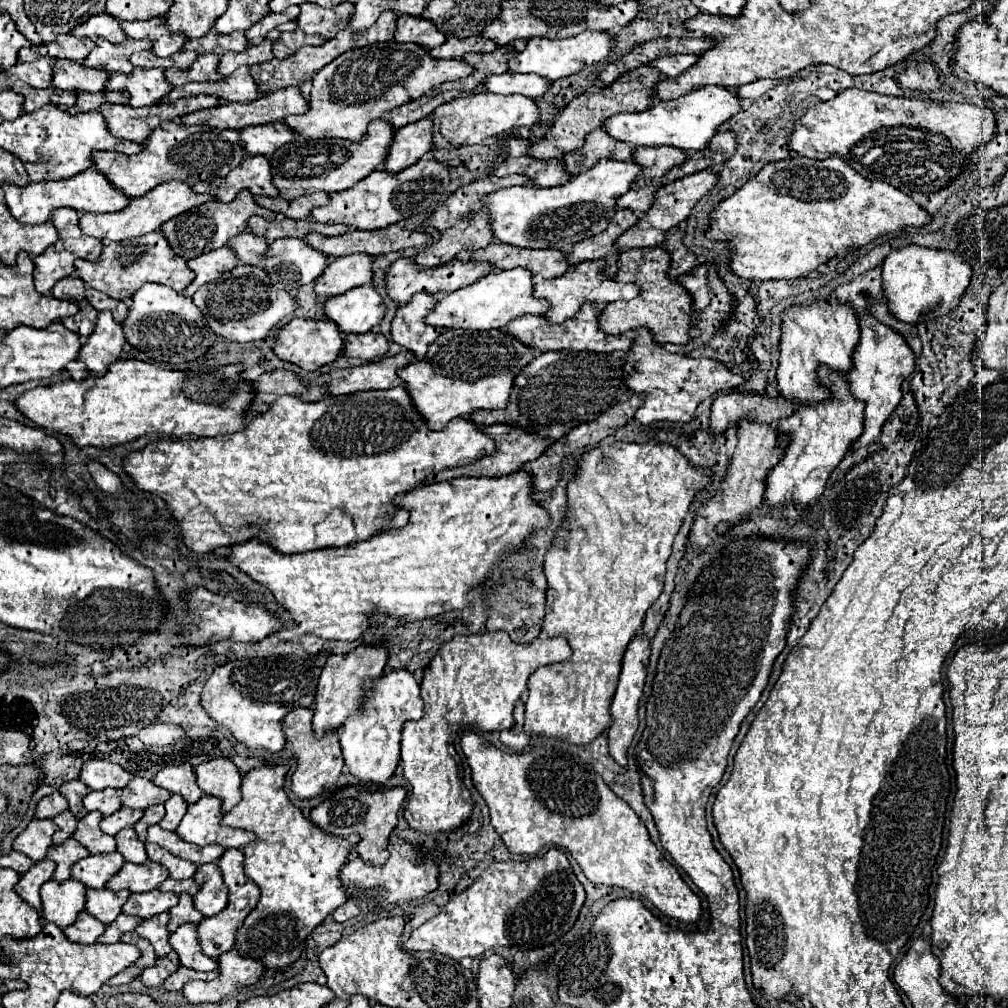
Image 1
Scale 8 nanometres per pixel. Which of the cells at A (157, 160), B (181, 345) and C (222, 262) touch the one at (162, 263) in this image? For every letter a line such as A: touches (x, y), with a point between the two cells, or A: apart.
A: apart
B: touches (155, 283)
C: touches (193, 273)

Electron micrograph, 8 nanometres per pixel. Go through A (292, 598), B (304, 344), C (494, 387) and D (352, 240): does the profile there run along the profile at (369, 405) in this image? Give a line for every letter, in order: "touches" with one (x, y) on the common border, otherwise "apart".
A: touches (338, 546)
B: apart
C: touches (424, 419)
D: apart

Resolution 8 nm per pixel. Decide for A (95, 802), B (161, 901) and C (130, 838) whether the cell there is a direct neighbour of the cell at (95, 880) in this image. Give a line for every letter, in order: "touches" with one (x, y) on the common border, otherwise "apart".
A: apart
B: apart
C: touches (121, 855)

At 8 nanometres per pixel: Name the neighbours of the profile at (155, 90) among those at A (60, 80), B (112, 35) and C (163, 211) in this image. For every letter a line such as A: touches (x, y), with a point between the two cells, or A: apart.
A: touches (106, 81)
B: apart
C: apart

